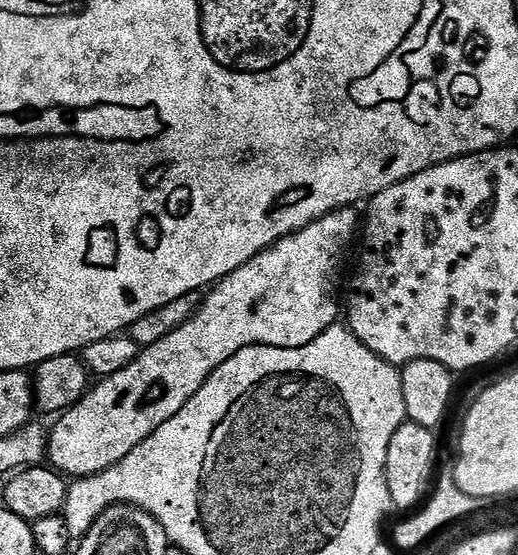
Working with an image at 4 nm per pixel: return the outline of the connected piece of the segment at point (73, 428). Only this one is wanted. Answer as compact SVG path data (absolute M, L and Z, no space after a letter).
M344 207L340 211L333 211L332 214L326 215L323 219L318 219L314 223L308 224L304 229L300 229L295 235L284 237L278 243L273 243L267 251L261 251L256 257L252 257L252 261L245 263L240 269L236 269L228 277L221 279L219 283L209 288L207 297L203 303L197 304L196 310L190 318L184 320L180 326L172 333L168 333L168 337L164 337L160 341L156 341L156 345L151 347L143 347L139 350L138 355L132 361L132 365L128 365L124 369L120 369L120 373L112 373L111 375L99 378L98 383L89 388L89 391L74 406L68 410L61 412L57 416L58 419L54 423L54 428L48 431L48 463L53 470L57 471L63 477L69 477L71 480L83 479L89 475L100 473L104 469L108 469L112 465L116 465L120 461L124 461L124 457L128 457L128 453L132 453L132 449L136 449L136 445L140 445L152 433L156 433L156 429L160 429L160 425L164 425L164 421L168 421L172 417L176 417L176 413L180 413L180 409L184 409L184 405L188 405L188 401L195 393L202 388L204 381L216 369L220 369L220 365L224 365L224 361L228 361L232 357L236 357L236 353L240 353L240 349L248 349L249 347L303 347L312 341L316 341L316 337L320 337L329 329L335 326L340 319L340 307L338 311L338 278L342 275L342 262L346 259L346 254L350 251L350 242L355 242L356 231L354 235L354 226L359 226L360 215L354 207Z

